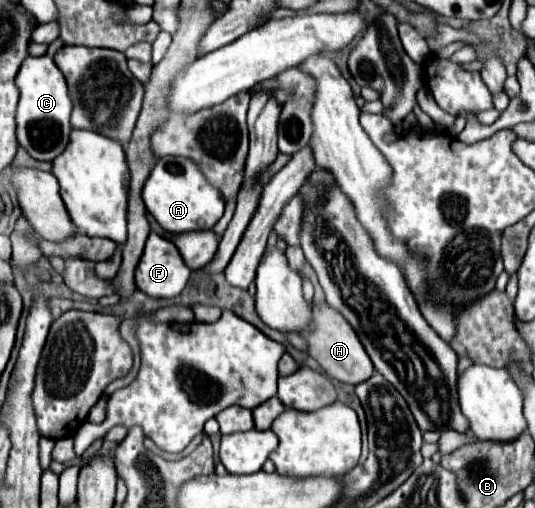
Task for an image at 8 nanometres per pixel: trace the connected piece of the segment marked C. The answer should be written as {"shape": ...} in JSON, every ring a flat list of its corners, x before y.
{"shape":[[28,56,16,74,16,86,20,90,20,100,16,110,18,144,26,148,34,160,52,162,58,154,64,152,72,130,70,126,72,100,68,96,66,80,50,56,38,56,38,58]]}

